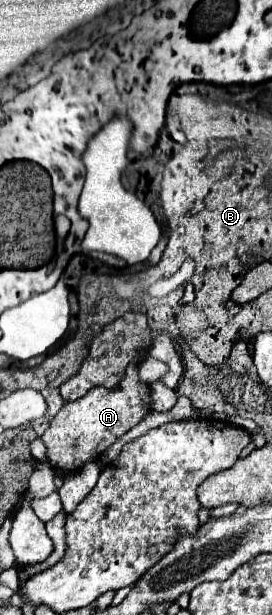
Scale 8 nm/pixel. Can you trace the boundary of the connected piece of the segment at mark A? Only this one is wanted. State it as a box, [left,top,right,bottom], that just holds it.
[40,364,150,472]

